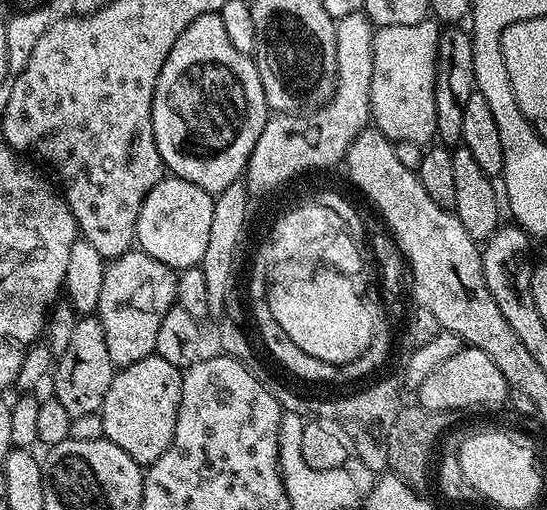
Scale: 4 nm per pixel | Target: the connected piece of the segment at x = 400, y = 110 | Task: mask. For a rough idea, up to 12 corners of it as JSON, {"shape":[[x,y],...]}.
{"shape":[[441,28],[374,31],[369,115],[388,140],[436,137]]}

